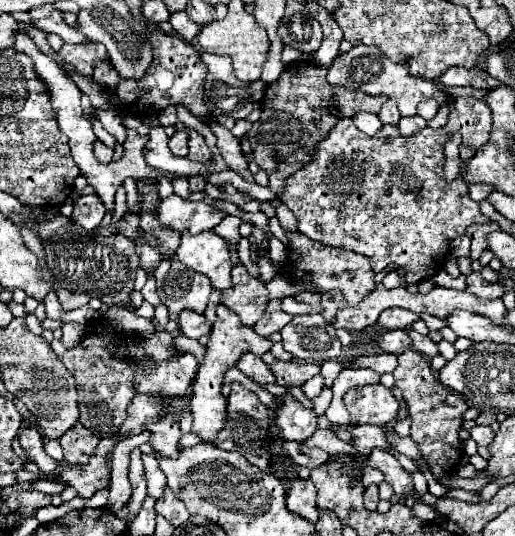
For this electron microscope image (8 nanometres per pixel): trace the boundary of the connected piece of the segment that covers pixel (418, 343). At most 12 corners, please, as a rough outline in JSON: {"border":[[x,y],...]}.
{"border":[[407,330],[413,350],[433,358],[439,354],[437,344],[429,336]]}

